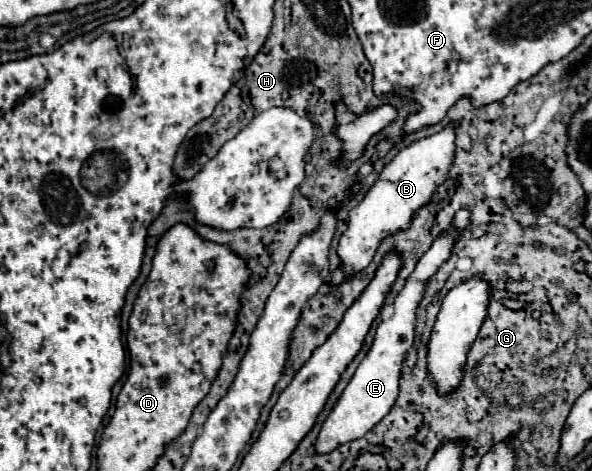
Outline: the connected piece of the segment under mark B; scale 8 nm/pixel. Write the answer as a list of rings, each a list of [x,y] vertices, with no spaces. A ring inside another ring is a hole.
[[[449,123],[437,135],[429,135],[413,141],[383,167],[377,181],[361,199],[361,203],[349,211],[347,231],[341,235],[337,245],[337,255],[341,259],[341,265],[331,275],[333,287],[357,275],[357,271],[363,271],[371,263],[385,235],[393,235],[409,227],[413,215],[431,201],[437,187],[443,185],[445,179],[449,177],[453,155],[455,155],[455,131],[453,131],[453,123]]]

